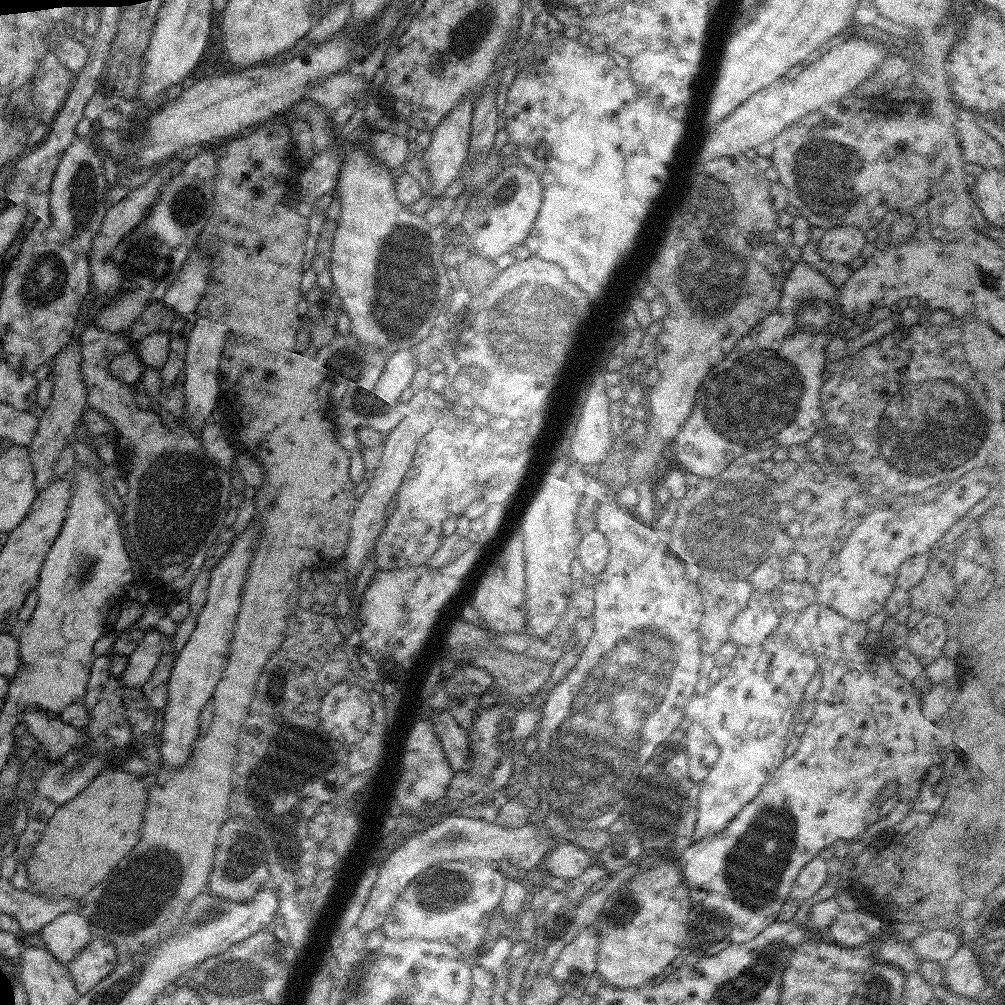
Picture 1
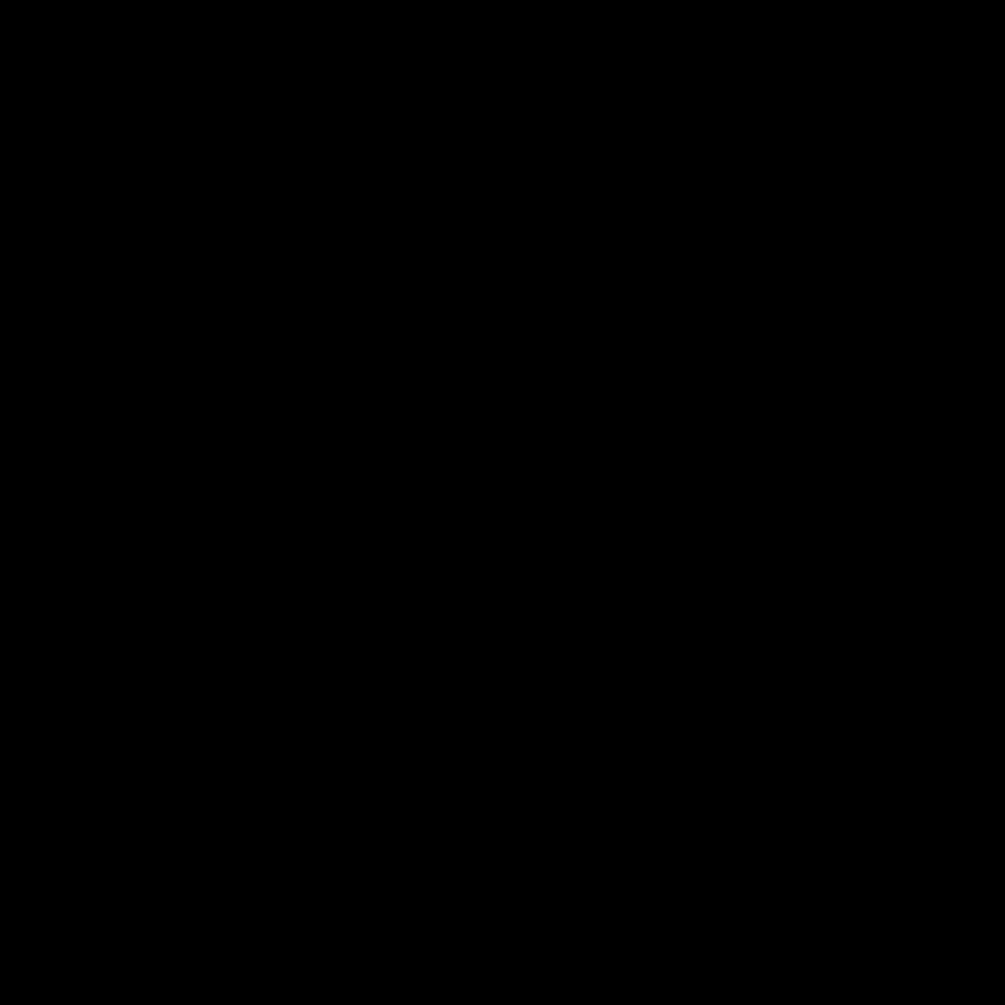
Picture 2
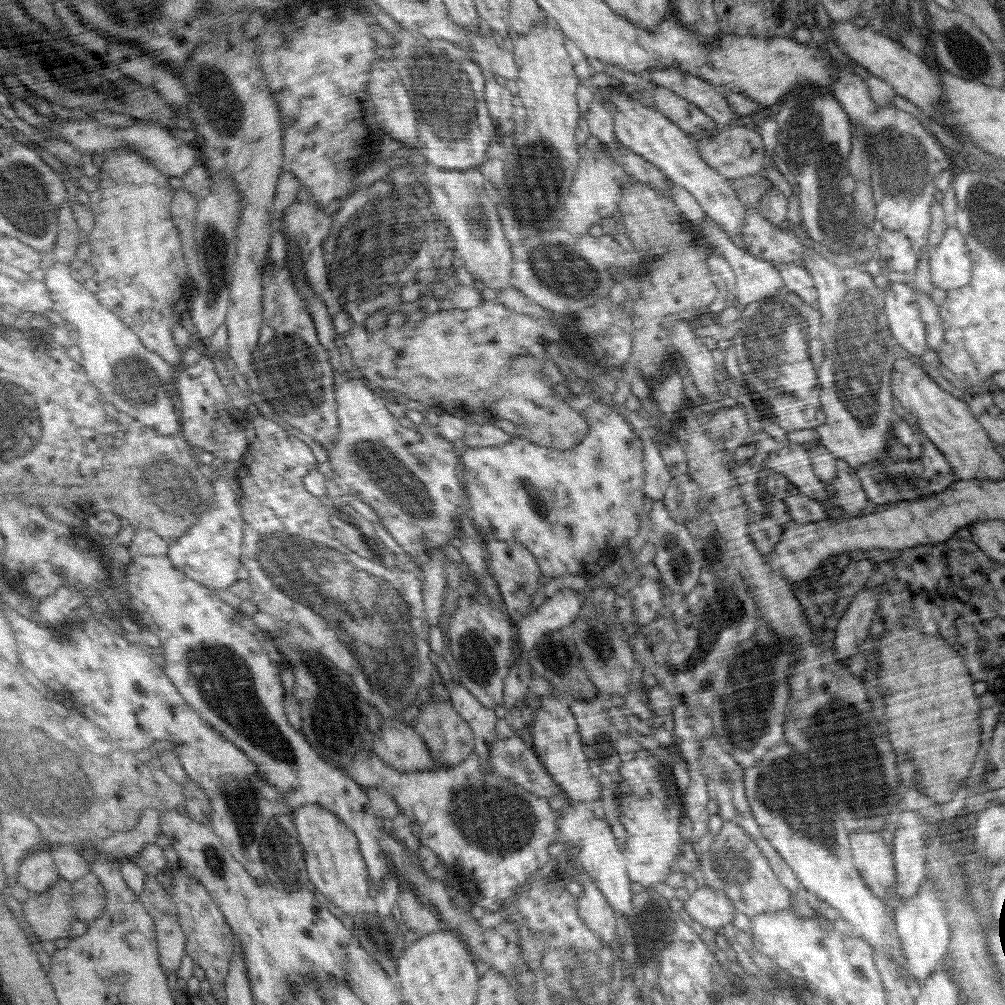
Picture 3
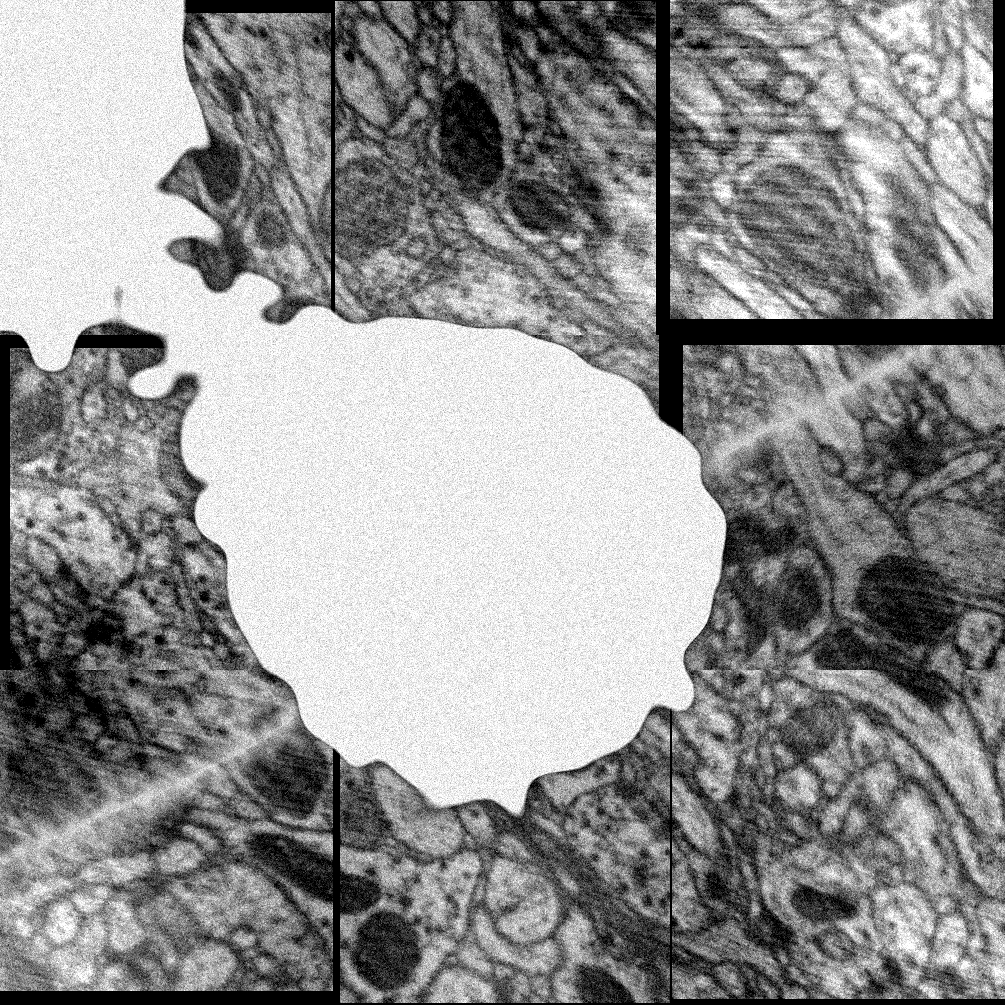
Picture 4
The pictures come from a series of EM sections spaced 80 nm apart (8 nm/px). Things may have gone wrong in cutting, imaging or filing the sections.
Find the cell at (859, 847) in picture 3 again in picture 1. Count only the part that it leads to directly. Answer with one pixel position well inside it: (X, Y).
(99, 961)

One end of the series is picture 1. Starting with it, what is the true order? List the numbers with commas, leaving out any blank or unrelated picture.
1, 4, 3

